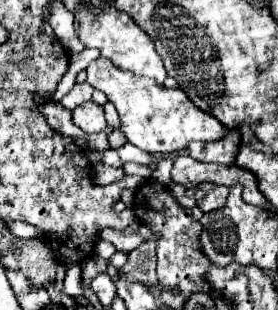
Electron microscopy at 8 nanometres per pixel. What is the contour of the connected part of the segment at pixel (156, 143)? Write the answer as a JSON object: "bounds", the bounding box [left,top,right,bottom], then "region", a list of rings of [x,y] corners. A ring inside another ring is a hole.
{"bounds":[86,56,240,166],"region":[[[102,56],[94,60],[86,68],[86,72],[88,72],[88,84],[102,90],[108,96],[108,100],[116,106],[122,120],[120,130],[124,132],[128,142],[138,146],[140,150],[152,154],[176,154],[188,148],[190,156],[198,162],[214,162],[224,166],[232,166],[236,162],[240,132],[238,130],[226,132],[226,128],[220,122],[216,122],[214,116],[208,116],[200,108],[196,108],[180,88],[176,90],[162,88],[152,78],[140,78],[134,76],[132,72],[120,70]],[[216,138],[222,140],[216,142]]]}

